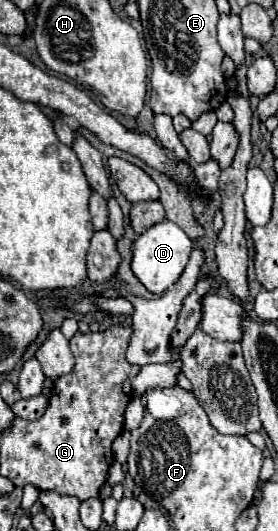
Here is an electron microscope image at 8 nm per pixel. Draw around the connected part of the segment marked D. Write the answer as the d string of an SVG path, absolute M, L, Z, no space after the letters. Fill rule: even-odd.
M162 221L152 225L148 231L144 231L134 243L132 243L132 263L130 269L138 277L138 281L150 291L150 293L164 293L170 285L178 281L182 275L188 257L192 253L192 241L190 237L172 221Z

